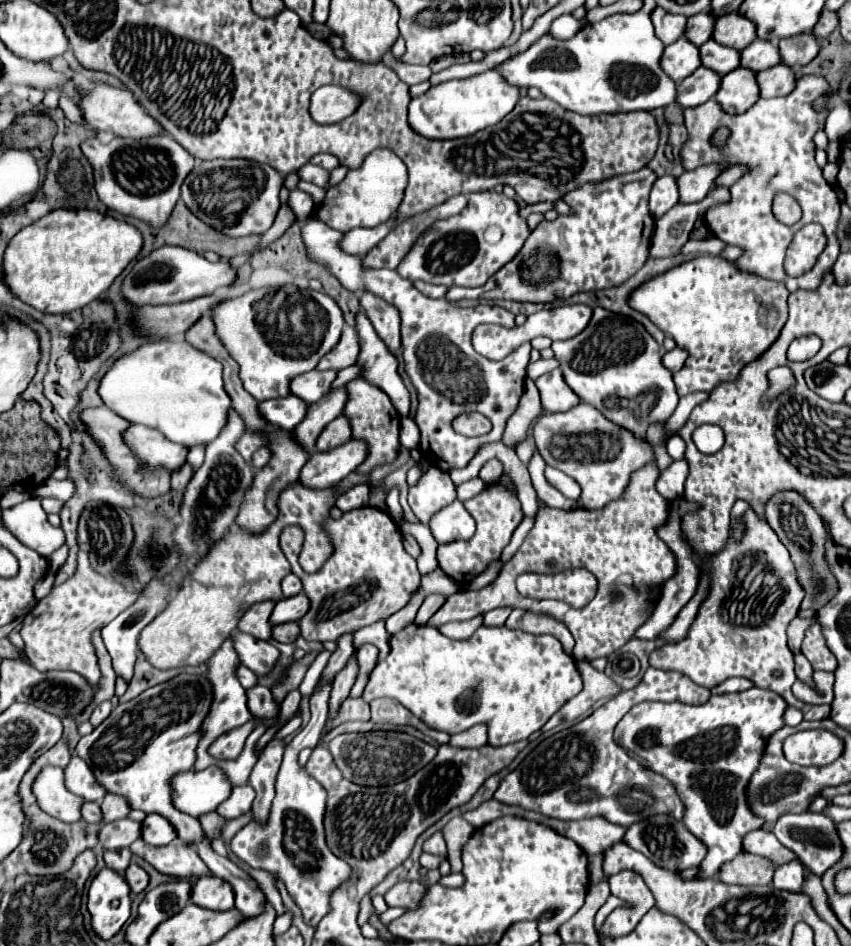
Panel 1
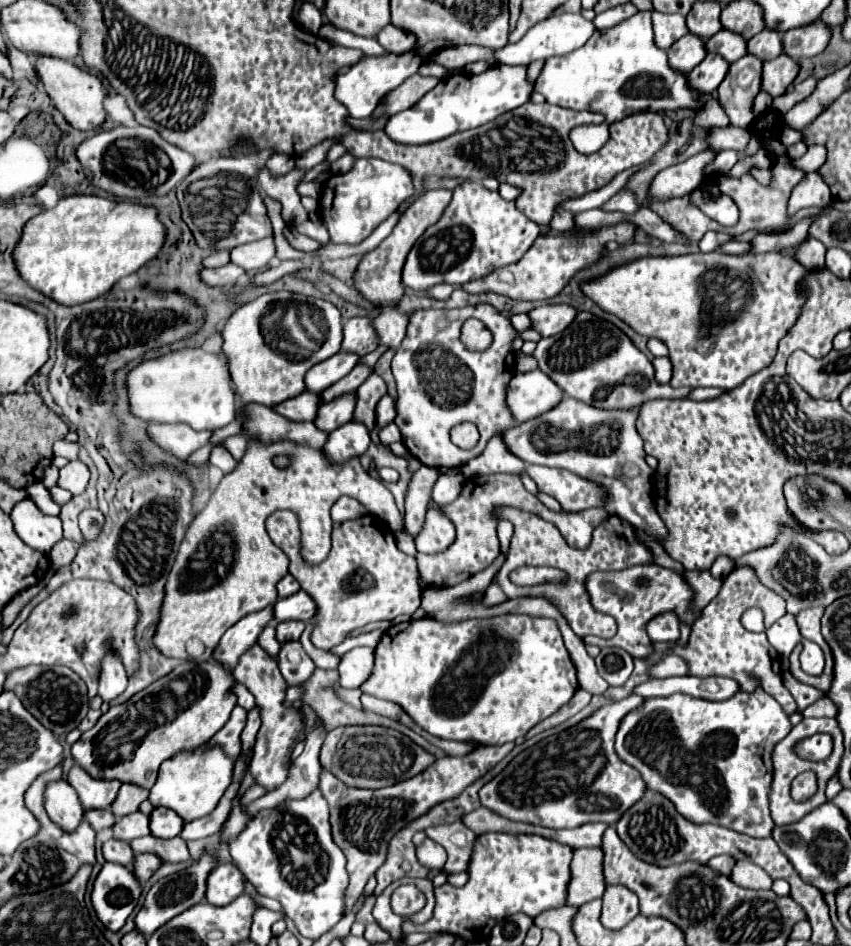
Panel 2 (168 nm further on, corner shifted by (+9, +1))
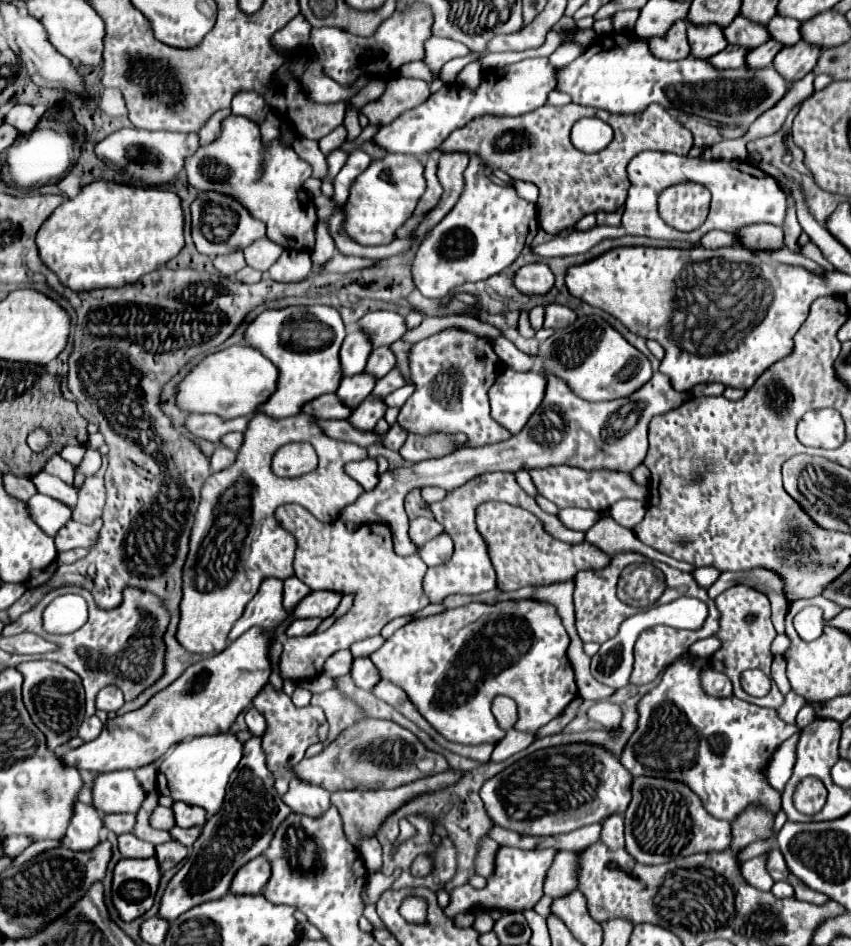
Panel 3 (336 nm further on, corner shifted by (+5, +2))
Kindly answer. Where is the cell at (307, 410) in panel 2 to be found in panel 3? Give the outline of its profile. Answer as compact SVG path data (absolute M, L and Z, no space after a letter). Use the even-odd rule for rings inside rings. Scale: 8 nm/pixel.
M323 395L307 403L303 407L303 413L311 413L319 419L347 419L353 413L353 409L345 405L337 395Z

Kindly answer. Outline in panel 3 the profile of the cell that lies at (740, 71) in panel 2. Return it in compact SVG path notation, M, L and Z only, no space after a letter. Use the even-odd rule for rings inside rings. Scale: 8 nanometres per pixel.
M771 39L771 41L767 41L767 43L763 43L763 45L755 47L755 49L751 49L749 55L747 55L747 67L749 69L759 69L759 67L771 65L773 59L775 59L775 55L781 49L783 49L783 43L779 43L775 39Z

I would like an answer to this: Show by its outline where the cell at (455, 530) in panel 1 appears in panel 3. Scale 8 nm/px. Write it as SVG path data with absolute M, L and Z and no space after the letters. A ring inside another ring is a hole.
M441 533L439 537L425 543L423 549L419 549L421 559L429 567L437 567L437 565L447 563L451 559L451 553L453 553L453 541L451 541L451 537L447 533Z

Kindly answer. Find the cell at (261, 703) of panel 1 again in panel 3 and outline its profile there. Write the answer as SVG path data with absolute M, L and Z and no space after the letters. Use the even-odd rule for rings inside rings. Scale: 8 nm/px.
M251 737L243 745L243 759L229 779L223 809L209 817L207 823L201 827L201 835L193 843L185 865L169 881L165 895L161 897L159 915L163 919L173 921L195 905L223 897L229 891L239 867L267 851L275 829L285 821L285 817L291 815L291 809L283 803L273 783L275 777L267 767L261 739Z

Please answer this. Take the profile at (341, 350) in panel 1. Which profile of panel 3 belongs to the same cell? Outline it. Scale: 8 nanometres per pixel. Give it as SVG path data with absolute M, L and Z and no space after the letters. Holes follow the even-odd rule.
M373 311L367 313L363 319L359 319L357 327L365 331L373 343L373 347L391 345L397 339L401 339L407 331L405 317L393 311Z

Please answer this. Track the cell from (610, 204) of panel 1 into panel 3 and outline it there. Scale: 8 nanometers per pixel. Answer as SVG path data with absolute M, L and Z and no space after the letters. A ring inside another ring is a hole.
M525 265L515 277L515 287L525 295L545 295L553 287L553 273L547 265Z

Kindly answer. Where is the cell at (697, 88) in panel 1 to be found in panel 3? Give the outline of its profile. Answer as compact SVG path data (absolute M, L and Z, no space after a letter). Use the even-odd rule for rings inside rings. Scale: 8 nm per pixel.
M727 45L721 53L711 57L709 61L717 69L737 69L737 67L745 67L747 53L749 49L743 49L743 45Z

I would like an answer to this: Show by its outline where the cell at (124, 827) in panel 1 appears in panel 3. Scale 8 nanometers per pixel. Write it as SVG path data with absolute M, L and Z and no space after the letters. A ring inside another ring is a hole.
M159 805L159 807L153 811L153 815L151 815L151 827L169 831L173 825L175 825L173 809L171 809L171 807L161 807L161 805Z

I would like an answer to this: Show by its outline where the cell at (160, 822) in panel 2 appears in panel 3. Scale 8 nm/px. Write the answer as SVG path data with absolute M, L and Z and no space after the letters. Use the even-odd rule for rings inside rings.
M181 801L173 805L173 811L175 811L175 821L179 827L197 827L207 821L207 813L203 813L203 809L185 805Z

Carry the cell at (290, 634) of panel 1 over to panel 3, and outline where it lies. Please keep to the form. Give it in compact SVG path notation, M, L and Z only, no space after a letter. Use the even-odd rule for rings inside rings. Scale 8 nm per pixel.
M293 619L289 627L285 629L287 637L297 637L297 635L311 635L319 627L321 619Z

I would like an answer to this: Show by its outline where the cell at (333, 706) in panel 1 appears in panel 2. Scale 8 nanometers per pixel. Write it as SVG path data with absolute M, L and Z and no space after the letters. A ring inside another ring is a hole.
M317 718L311 730L307 732L305 738L305 750L299 758L293 760L291 764L291 774L289 778L275 790L267 792L265 796L257 798L251 802L245 812L249 816L255 816L263 808L275 808L283 804L289 798L305 798L309 792L313 792L319 786L319 750L323 744L323 722Z

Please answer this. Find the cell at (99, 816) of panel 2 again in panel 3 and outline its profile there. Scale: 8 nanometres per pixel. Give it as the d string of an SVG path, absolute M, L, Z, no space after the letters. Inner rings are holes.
M119 813L119 815L105 815L103 823L109 831L123 835L123 833L131 833L133 825L135 825L135 815L133 813Z

